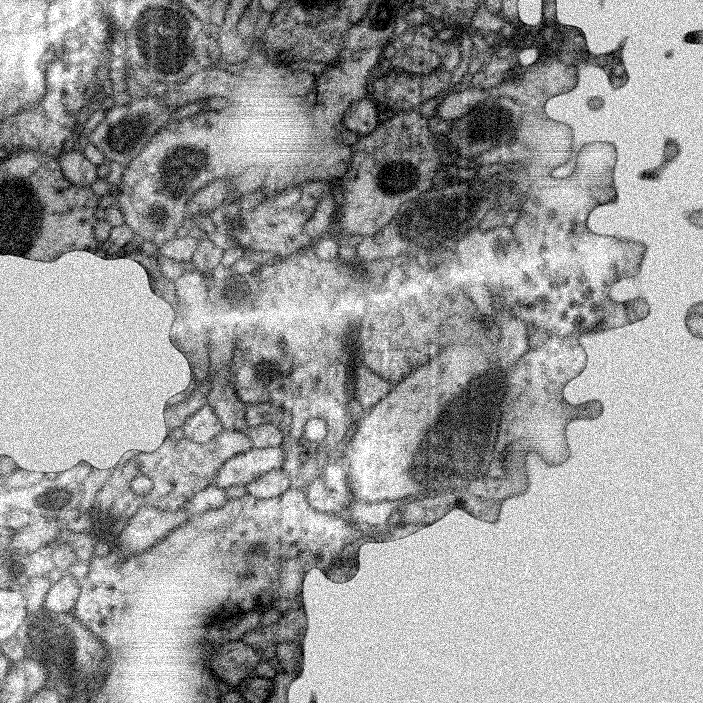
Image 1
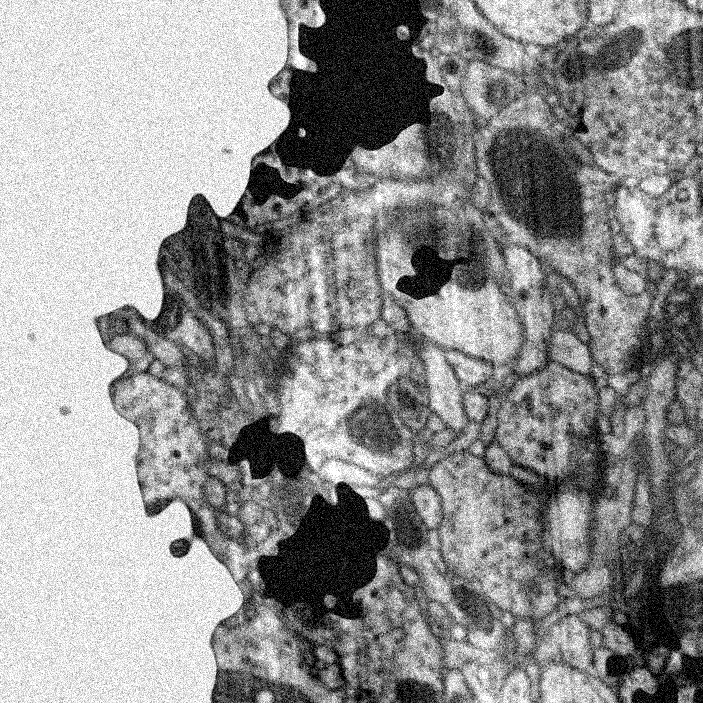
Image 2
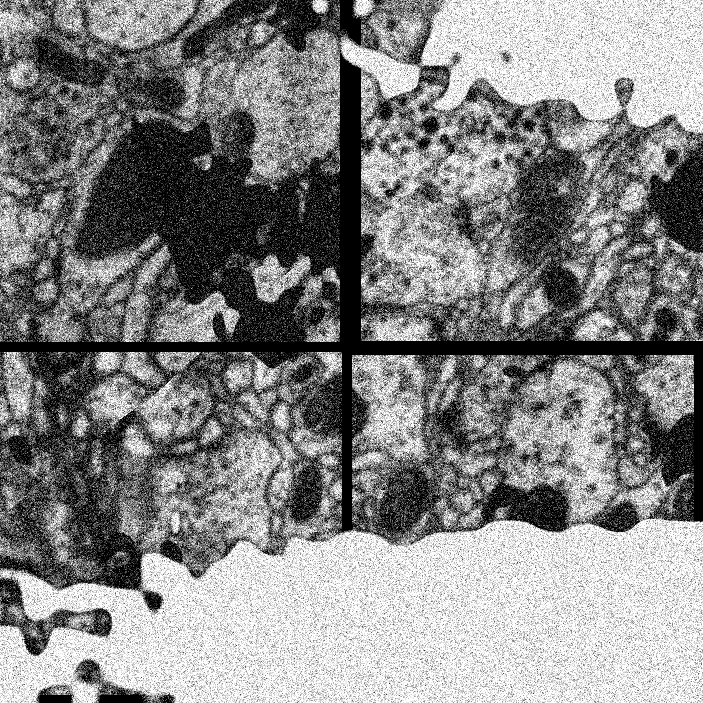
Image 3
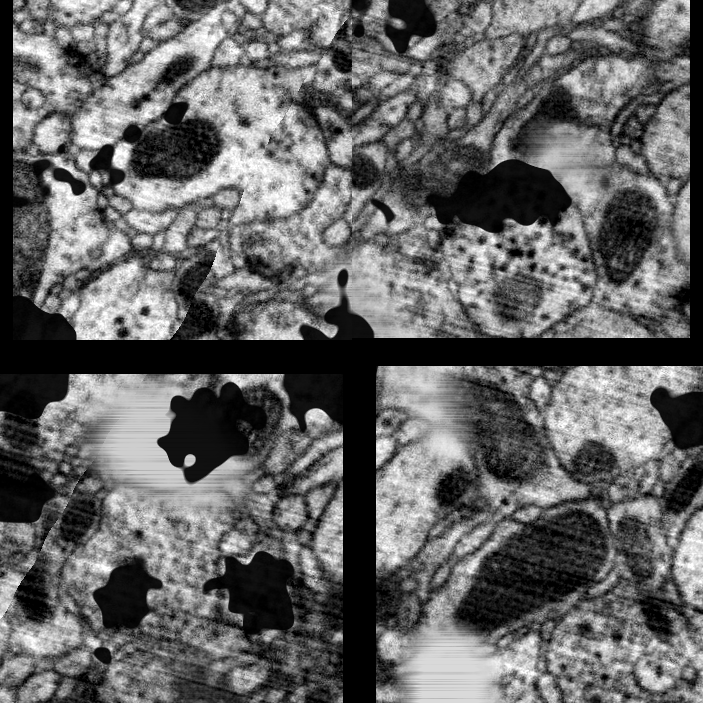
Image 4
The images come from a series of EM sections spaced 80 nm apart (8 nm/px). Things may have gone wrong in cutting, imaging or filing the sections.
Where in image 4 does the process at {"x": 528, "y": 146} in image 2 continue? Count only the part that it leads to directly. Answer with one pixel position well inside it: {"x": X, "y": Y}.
{"x": 524, "y": 572}

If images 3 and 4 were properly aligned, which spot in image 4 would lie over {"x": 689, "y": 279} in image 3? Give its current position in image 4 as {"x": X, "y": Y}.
{"x": 360, "y": 42}

